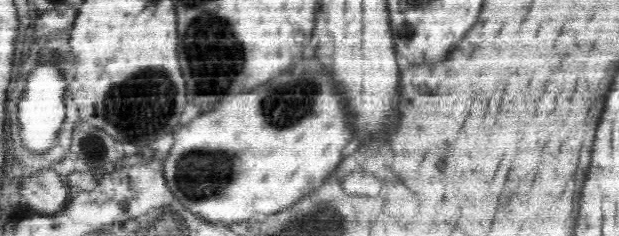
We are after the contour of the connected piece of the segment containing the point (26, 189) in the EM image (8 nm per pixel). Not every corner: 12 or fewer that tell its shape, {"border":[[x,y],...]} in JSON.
{"border":[[55,171],[24,175],[22,204],[38,213],[56,213],[70,189]]}

